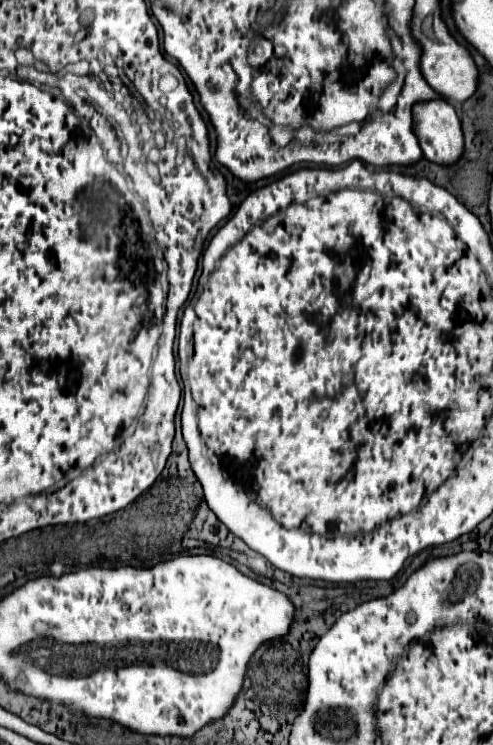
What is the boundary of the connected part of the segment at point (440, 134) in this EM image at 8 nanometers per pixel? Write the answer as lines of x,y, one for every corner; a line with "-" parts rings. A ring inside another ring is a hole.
423,100
413,106
413,130
423,156
437,164
453,164
463,152
463,132
455,108
443,100

